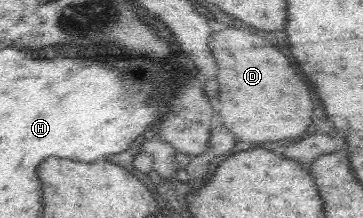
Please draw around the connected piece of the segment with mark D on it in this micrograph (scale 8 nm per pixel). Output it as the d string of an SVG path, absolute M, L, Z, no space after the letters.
M234 28L220 30L212 34L210 48L218 60L220 72L219 116L226 129L236 140L256 144L256 142L278 142L286 138L296 138L306 132L312 122L314 102L308 84L298 76L294 64L274 46L238 50L230 44L230 32Z

